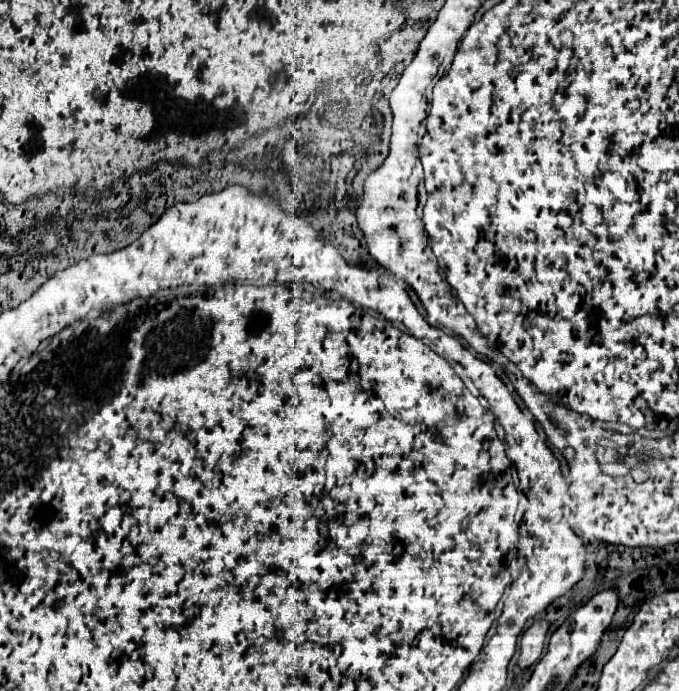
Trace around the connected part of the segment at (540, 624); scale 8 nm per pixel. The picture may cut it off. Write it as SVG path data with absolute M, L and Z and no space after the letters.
M538 619L538 621L534 621L532 627L528 627L520 635L520 659L518 659L520 667L530 667L540 659L548 627L550 625L546 619Z

